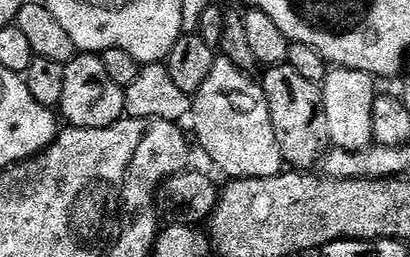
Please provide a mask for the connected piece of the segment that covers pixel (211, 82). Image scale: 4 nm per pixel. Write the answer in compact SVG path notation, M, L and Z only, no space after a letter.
M217 56L216 61L213 66L210 67L210 73L206 75L206 81L202 83L202 87L197 93L192 97L192 109L188 112L187 120L192 121L192 133L191 136L194 138L196 136L196 141L200 144L200 149L225 173L225 178L235 179L241 177L242 179L266 179L267 177L273 177L278 175L285 168L284 157L280 153L280 148L278 147L278 139L274 135L274 127L270 123L270 107L268 106L268 100L264 94L263 84L257 83L253 78L248 77L245 73L238 71L236 67L228 59L222 56Z

